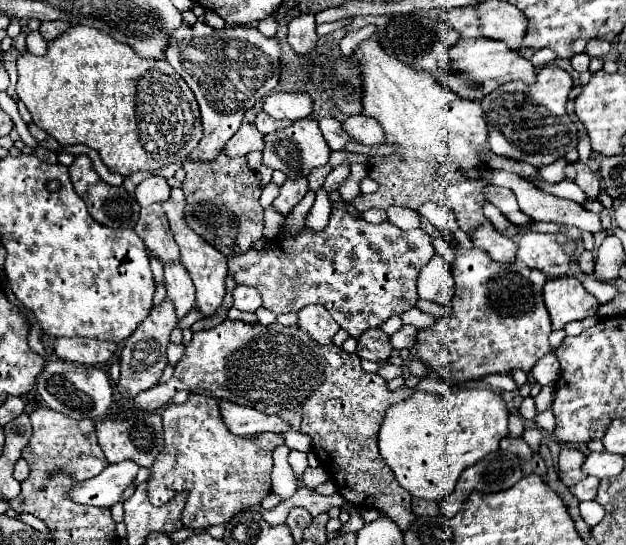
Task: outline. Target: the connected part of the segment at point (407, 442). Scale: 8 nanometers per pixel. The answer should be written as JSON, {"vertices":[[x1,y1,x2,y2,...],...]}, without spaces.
{"vertices":[[472,388,450,396,416,390,408,400,386,410,378,448,402,488,416,498,440,502,454,490,460,472,494,452,506,432,508,408,492,390]]}

